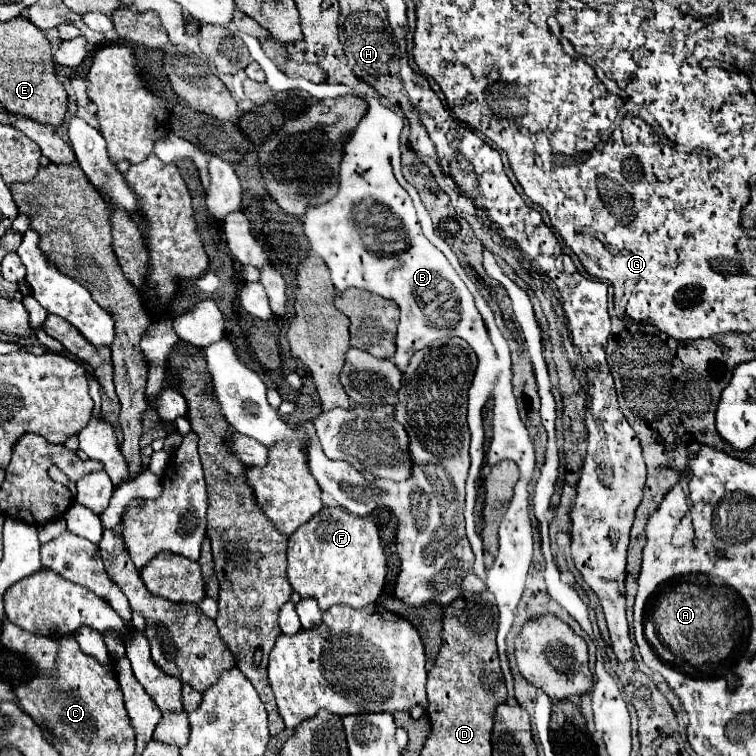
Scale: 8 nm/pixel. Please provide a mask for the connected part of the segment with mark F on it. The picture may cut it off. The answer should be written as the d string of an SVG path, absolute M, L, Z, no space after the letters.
M322 507L288 539L288 581L302 597L314 597L320 611L344 603L354 609L376 603L384 591L386 555L372 519L350 515L346 509Z

